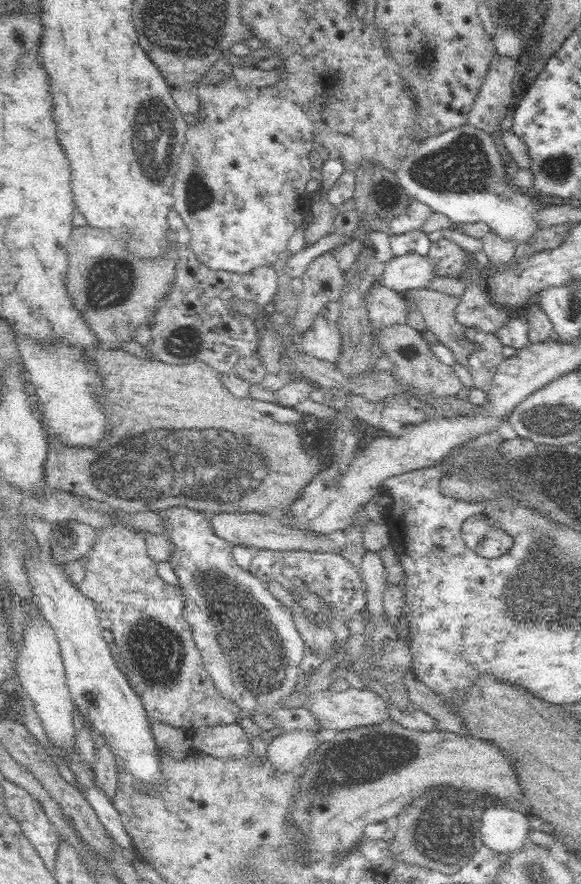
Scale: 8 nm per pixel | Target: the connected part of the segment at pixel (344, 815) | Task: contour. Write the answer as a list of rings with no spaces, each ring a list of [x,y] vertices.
[[[389,717],[376,724],[376,726],[360,726],[358,728],[350,728],[346,730],[337,731],[335,737],[330,741],[323,741],[322,744],[317,748],[309,761],[305,764],[304,774],[299,778],[299,789],[295,794],[294,802],[292,803],[291,809],[287,814],[287,820],[293,820],[293,824],[297,828],[301,828],[301,832],[310,836],[310,852],[307,854],[307,858],[310,858],[312,862],[319,861],[321,859],[332,860],[331,854],[337,852],[337,858],[350,852],[353,848],[357,848],[361,841],[364,826],[367,824],[385,823],[388,818],[392,816],[397,816],[400,810],[404,809],[404,806],[412,804],[414,800],[418,800],[426,790],[430,788],[436,788],[436,786],[451,786],[452,788],[458,788],[459,790],[464,790],[471,793],[471,796],[476,798],[476,796],[481,796],[477,794],[489,794],[494,796],[494,798],[500,798],[500,800],[519,800],[522,797],[522,785],[520,785],[520,779],[516,775],[516,769],[514,769],[514,764],[508,762],[502,754],[502,750],[492,744],[492,742],[486,742],[486,740],[470,736],[454,733],[452,731],[441,731],[440,729],[433,731],[416,731],[411,724],[404,722],[403,720],[396,719],[395,717]]]

